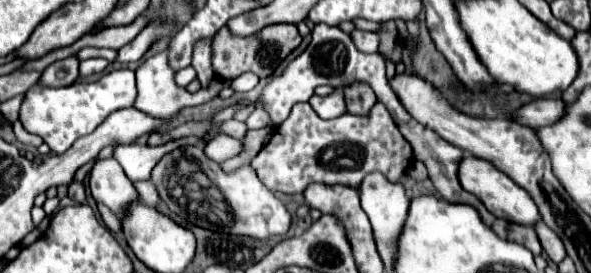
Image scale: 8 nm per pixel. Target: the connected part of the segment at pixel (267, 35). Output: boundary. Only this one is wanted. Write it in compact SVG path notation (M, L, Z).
M269 24L251 36L235 36L229 28L221 28L213 38L211 66L221 80L233 80L243 72L255 72L259 78L267 78L299 44L301 34L295 24Z

